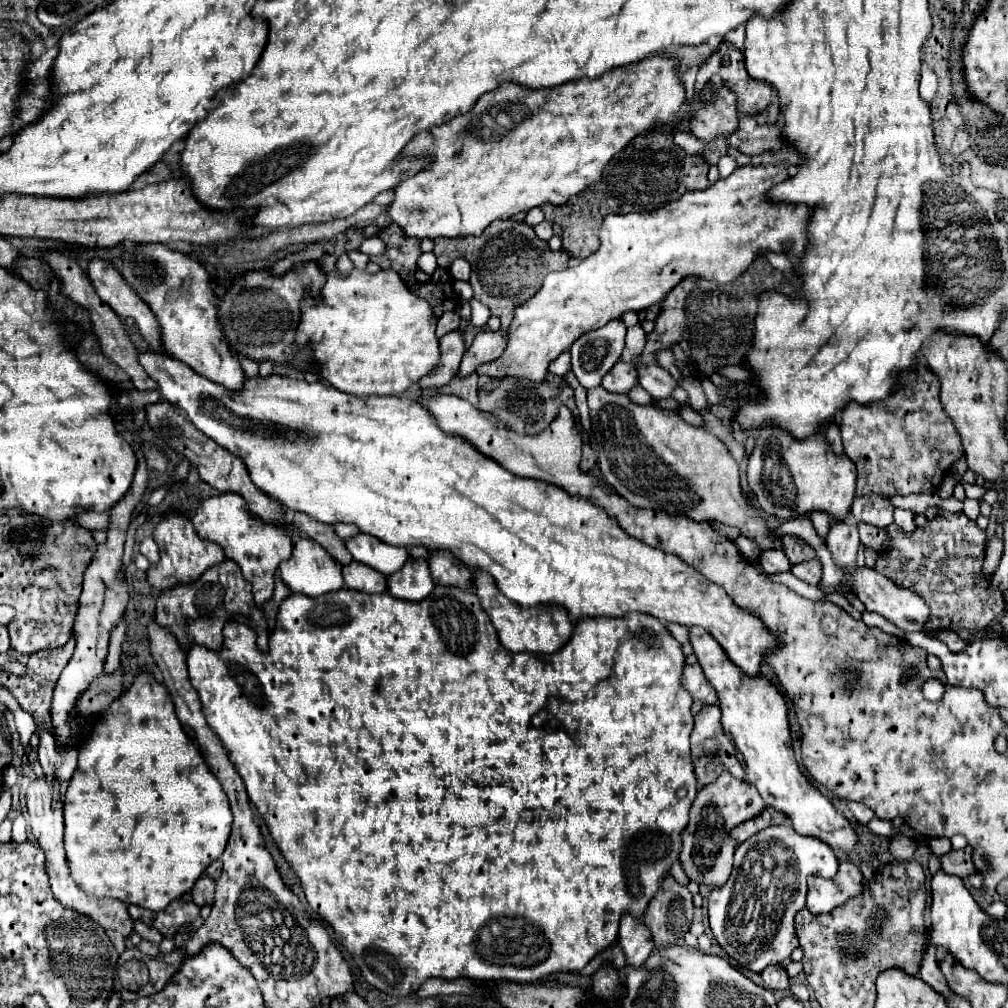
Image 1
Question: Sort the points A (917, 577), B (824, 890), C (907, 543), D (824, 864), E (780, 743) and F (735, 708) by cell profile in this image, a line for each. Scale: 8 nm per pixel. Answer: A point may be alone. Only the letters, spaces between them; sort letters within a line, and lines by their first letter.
A C
B
D
E F

